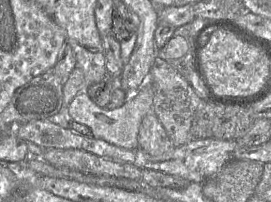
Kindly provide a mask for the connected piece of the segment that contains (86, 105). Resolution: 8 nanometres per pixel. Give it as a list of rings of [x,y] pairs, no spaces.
[[[147,81],[136,93],[129,96],[127,102],[120,108],[109,110],[99,107],[89,97],[86,91],[80,92],[68,107],[67,115],[80,124],[90,128],[92,137],[104,140],[112,145],[132,150],[138,147],[138,133],[143,118],[154,110],[155,91]]]

